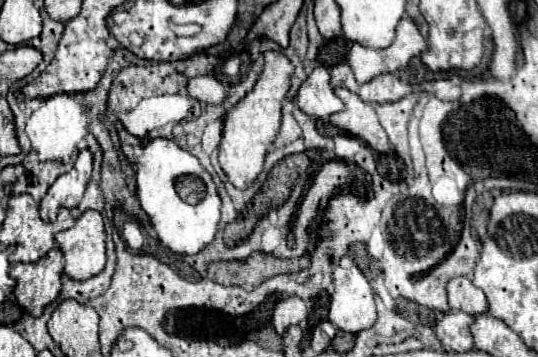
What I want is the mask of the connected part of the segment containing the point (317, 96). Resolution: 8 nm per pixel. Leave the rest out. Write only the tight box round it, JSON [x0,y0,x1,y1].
[296,65,344,119]

